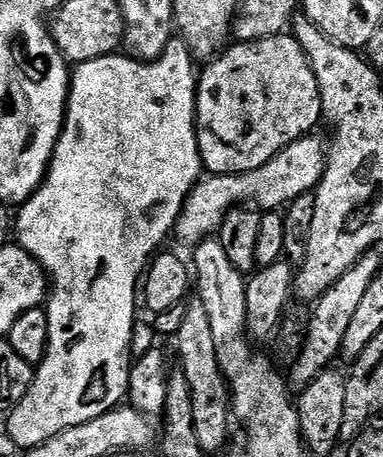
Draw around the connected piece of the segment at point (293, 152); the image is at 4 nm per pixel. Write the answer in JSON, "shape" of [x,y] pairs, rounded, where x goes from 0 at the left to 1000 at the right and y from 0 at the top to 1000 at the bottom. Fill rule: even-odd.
{"shape":[[[809,291],[794,304],[775,304],[760,317],[749,317],[708,352],[692,361],[676,361],[676,370],[655,370],[632,383],[546,383],[507,400],[504,416],[483,433],[483,453],[462,477],[457,514],[491,536],[512,536],[530,523],[564,516],[577,501],[577,486],[593,475],[593,466],[611,453],[648,449],[674,464],[723,462],[770,440],[770,431],[804,427],[838,398],[854,354],[854,322],[825,304],[825,293]]]}

